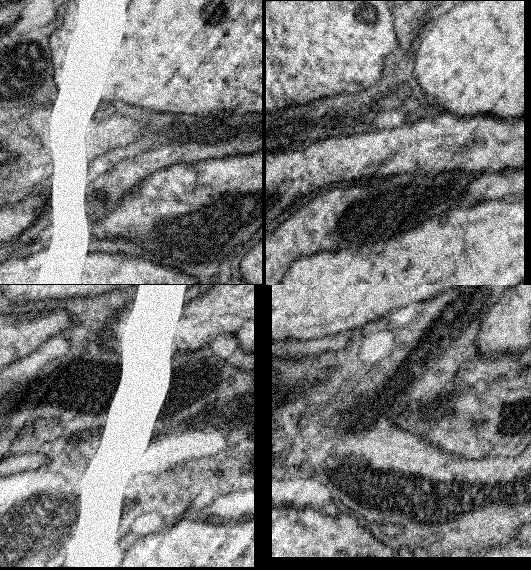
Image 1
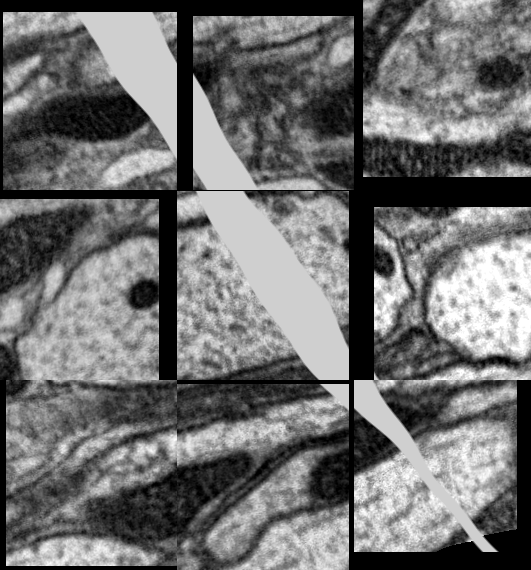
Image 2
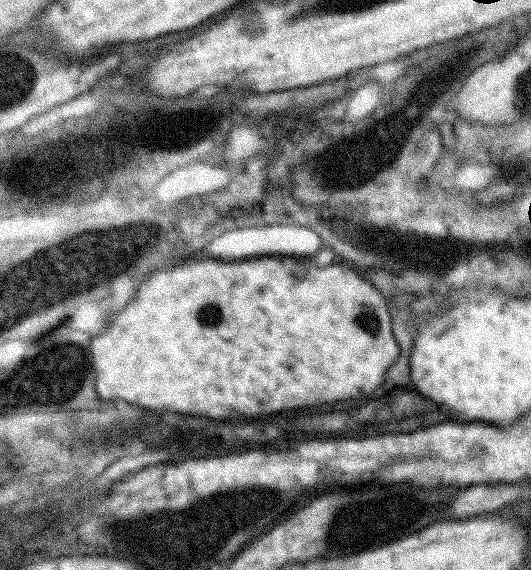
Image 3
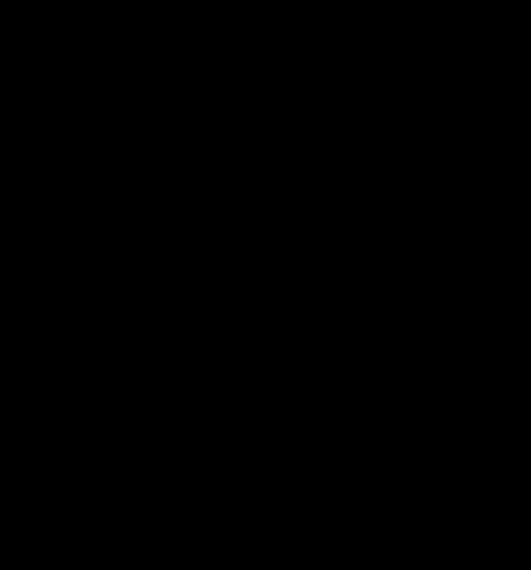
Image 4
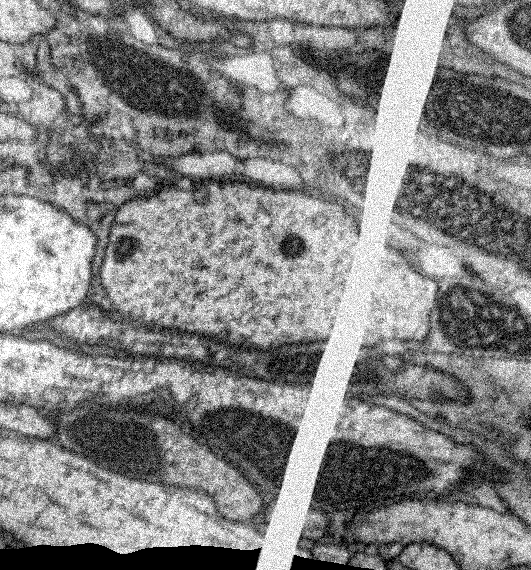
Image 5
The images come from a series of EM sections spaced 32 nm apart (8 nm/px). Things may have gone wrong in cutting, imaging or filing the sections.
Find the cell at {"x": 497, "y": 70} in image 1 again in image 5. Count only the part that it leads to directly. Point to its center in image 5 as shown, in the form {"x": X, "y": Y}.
{"x": 9, "y": 263}

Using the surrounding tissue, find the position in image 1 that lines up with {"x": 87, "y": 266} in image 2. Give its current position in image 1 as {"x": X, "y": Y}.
{"x": 141, "y": 550}

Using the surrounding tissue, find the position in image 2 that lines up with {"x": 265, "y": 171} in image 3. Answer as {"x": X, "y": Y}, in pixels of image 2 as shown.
{"x": 255, "y": 128}

